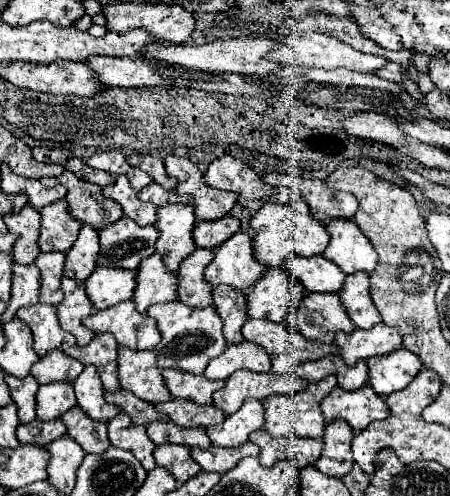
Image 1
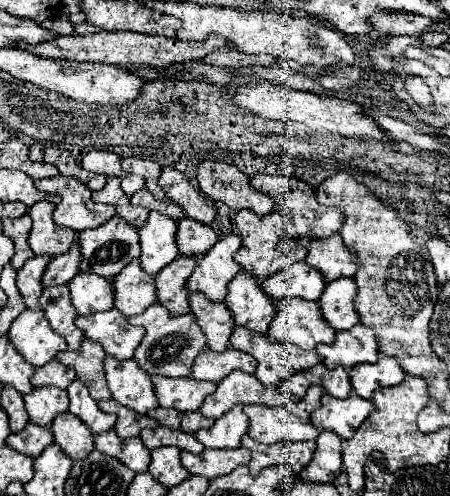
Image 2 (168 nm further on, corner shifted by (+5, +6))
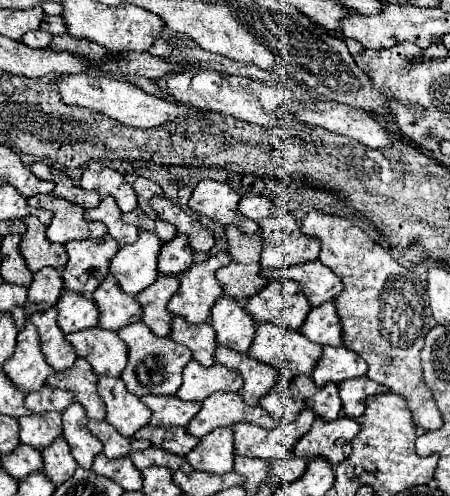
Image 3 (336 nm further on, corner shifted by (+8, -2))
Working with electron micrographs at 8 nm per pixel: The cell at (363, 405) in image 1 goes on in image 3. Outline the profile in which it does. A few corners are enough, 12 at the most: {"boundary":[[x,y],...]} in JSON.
{"boundary":[[316,418],[294,454],[340,464],[352,452],[358,420]]}

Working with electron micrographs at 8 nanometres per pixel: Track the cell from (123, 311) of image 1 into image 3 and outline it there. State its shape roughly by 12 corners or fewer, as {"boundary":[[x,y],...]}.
{"boundary":[[94,326],[68,334],[76,356],[98,376],[120,376],[126,344]]}

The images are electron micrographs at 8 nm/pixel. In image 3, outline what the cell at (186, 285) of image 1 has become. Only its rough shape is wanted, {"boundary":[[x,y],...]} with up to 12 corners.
{"boundary":[[158,276],[136,296],[142,322],[160,338],[170,334],[166,304],[176,276]]}

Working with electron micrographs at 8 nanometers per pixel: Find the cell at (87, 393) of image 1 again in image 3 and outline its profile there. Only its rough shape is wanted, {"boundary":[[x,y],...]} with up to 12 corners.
{"boundary":[[78,402],[62,414],[64,434],[78,466],[90,468],[102,444],[88,430]]}

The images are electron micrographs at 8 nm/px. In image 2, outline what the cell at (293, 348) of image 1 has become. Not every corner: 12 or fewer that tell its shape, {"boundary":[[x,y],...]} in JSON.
{"boundary":[[235,326],[229,344],[257,360],[255,376],[279,384],[319,364],[315,350]]}

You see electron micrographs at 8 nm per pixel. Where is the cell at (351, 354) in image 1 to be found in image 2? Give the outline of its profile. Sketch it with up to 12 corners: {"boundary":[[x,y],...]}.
{"boundary":[[363,324],[319,344],[327,368],[379,358],[375,330]]}

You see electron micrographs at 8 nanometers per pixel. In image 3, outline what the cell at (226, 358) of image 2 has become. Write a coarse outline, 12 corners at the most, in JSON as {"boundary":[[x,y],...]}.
{"boundary":[[188,362],[176,396],[202,402],[210,394],[240,392],[242,378],[214,364]]}

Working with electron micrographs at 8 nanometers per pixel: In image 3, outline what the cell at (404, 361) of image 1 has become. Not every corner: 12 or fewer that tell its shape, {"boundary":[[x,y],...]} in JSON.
{"boundary":[[366,376],[338,384],[342,412],[350,418],[364,414],[368,396],[388,388]]}

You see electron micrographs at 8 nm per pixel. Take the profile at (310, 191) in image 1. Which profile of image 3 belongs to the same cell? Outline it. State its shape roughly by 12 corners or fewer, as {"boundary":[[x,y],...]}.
{"boundary":[[242,196],[238,210],[260,226],[260,266],[312,262],[320,242],[270,198]]}

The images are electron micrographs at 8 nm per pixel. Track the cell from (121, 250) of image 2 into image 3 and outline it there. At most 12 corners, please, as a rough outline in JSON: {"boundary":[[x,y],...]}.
{"boundary":[[76,240],[66,244],[64,288],[92,296],[108,276],[120,244]]}

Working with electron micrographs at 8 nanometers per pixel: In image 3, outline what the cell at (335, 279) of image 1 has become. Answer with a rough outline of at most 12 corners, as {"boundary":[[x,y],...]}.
{"boundary":[[266,284],[244,308],[254,322],[298,330],[310,312],[300,286]]}

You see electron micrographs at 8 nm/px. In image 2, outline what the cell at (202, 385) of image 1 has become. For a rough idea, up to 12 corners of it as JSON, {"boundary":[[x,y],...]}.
{"boundary":[[153,376],[159,406],[199,410],[217,384]]}

